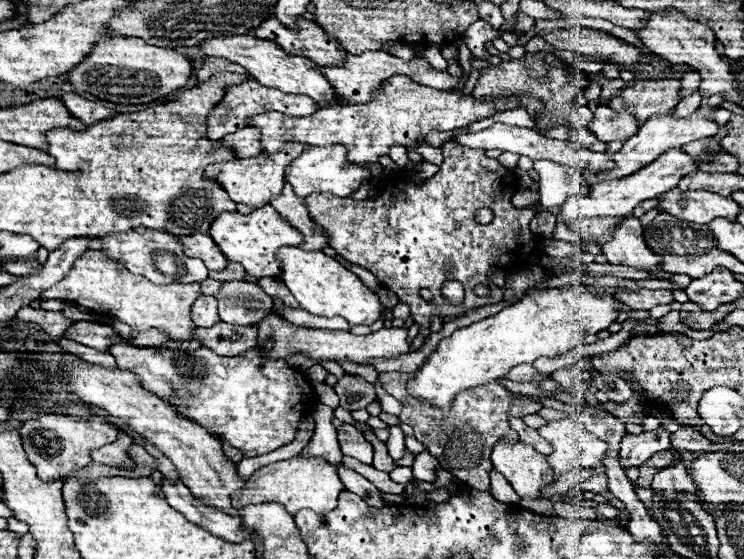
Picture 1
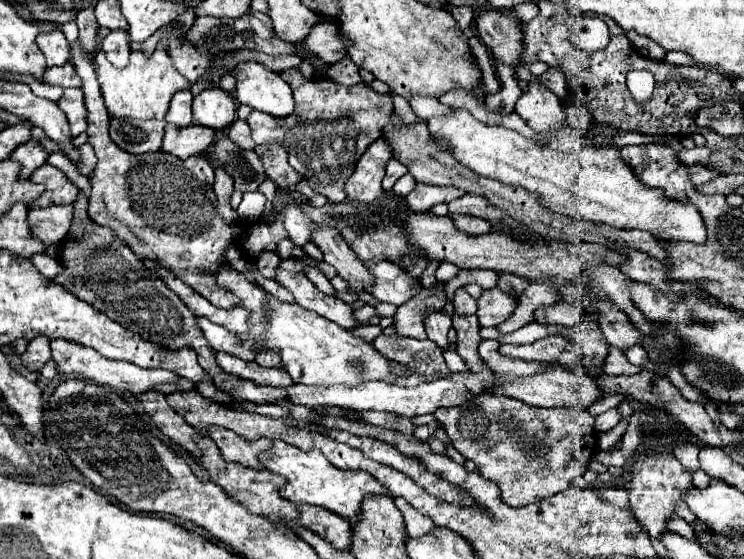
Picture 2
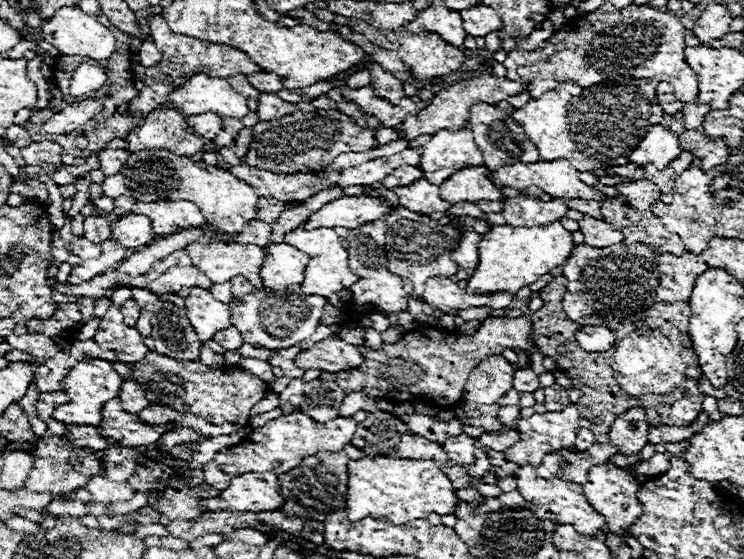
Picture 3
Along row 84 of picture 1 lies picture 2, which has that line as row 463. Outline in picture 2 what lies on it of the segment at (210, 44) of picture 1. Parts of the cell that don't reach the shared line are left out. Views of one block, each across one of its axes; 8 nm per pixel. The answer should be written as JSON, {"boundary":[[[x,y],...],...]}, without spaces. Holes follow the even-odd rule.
{"boundary":[[[274,442],[274,446],[268,452],[260,454],[260,460],[268,470],[288,478],[288,486],[282,488],[282,498],[296,504],[306,502],[326,508],[342,518],[348,518],[350,522],[362,516],[362,502],[366,496],[392,496],[388,488],[384,488],[376,478],[372,478],[372,474],[362,470],[340,470],[332,466],[320,450],[304,452],[284,442]]]}

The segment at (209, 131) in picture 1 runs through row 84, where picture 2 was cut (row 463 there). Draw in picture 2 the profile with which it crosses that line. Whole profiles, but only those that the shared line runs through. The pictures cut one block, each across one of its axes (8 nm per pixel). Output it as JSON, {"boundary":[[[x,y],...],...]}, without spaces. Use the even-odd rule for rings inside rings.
{"boundary":[[[212,428],[210,438],[218,444],[224,460],[236,462],[236,464],[242,464],[242,466],[254,468],[254,470],[264,470],[258,454],[272,448],[272,442],[266,438],[260,438],[260,442],[244,442],[244,438],[238,438],[238,434],[232,434],[228,430]]]}

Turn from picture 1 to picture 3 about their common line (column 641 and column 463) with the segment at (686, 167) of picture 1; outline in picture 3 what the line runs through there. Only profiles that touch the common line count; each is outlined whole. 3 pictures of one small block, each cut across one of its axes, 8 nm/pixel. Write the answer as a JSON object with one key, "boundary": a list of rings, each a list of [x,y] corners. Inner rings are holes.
{"boundary":[[[486,166],[464,168],[440,184],[442,200],[450,204],[458,202],[480,202],[480,200],[502,200],[502,192],[486,178]]]}

